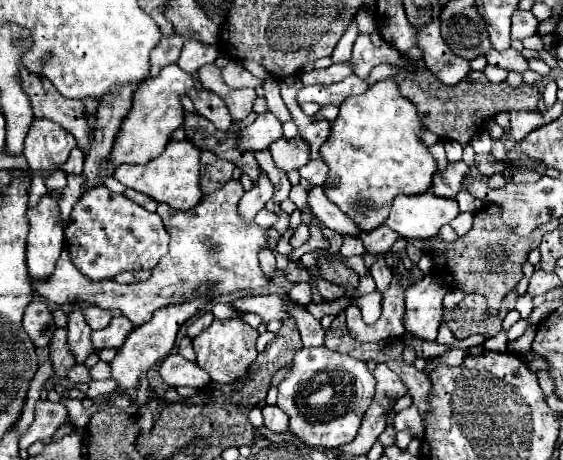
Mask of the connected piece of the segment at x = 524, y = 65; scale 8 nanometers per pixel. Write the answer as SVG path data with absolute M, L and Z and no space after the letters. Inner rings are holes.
M508 48L508 50L504 50L504 52L490 50L490 52L486 54L486 58L488 58L488 64L496 64L496 66L508 70L508 72L512 70L512 72L524 74L524 72L530 68L530 66L528 66L528 60L526 60L518 50L514 50L514 48Z

